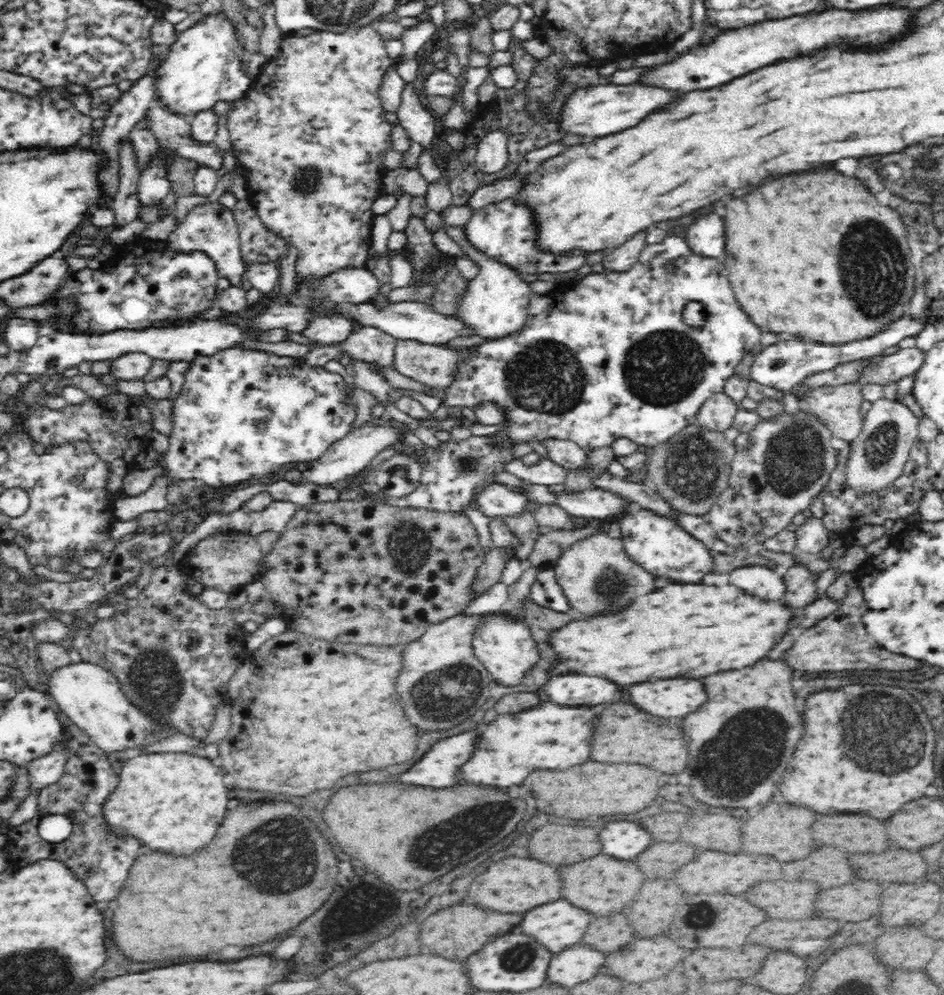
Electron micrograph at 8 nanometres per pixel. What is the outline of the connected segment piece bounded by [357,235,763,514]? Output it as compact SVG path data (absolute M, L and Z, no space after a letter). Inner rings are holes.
M667 236L662 242L646 245L640 253L640 259L627 272L609 272L603 271L601 274L589 274L575 285L568 288L558 287L555 291L546 295L538 295L533 293L531 301L528 305L528 314L525 318L525 326L520 331L510 334L508 337L496 341L484 341L480 346L465 347L463 358L455 364L455 371L448 383L443 389L436 387L428 387L425 384L422 394L426 396L436 396L440 400L442 406L458 406L458 408L478 408L484 402L495 404L503 414L503 421L500 423L500 430L494 434L486 434L486 436L476 436L470 434L466 440L456 440L450 438L446 442L440 442L436 448L424 444L422 448L422 456L420 456L421 464L421 482L420 486L414 492L406 497L394 498L388 497L381 492L372 494L372 492L364 492L358 494L357 498L373 499L382 501L384 504L396 506L400 508L414 508L436 510L440 512L458 512L465 514L470 508L478 509L478 501L476 496L486 490L488 486L500 485L500 478L504 478L504 474L508 474L508 464L519 459L520 455L516 455L516 446L520 442L530 442L530 440L538 440L545 442L550 439L572 440L580 445L585 451L592 451L601 446L611 446L618 438L624 437L632 440L636 444L643 444L647 447L656 446L657 444L666 442L672 435L680 432L688 425L695 424L695 416L698 409L708 400L714 393L722 392L724 383L735 374L735 368L740 364L742 356L760 344L762 330L757 328L755 324L749 321L748 315L741 309L739 302L736 300L733 288L730 288L730 282L726 274L724 264L718 262L714 258L706 258L694 253L694 251L686 243L686 239L678 238L678 236ZM689 300L698 300L706 305L708 311L708 320L702 328L692 328L684 324L681 319L681 312L684 305Z

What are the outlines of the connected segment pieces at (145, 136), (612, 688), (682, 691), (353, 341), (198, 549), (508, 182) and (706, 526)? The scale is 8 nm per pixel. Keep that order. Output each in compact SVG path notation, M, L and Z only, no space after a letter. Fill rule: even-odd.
M140 120L130 131L127 140L131 144L136 168L141 173L144 168L152 164L154 158L158 158L161 152L159 142L145 126L145 120Z
M564 674L548 680L544 686L552 702L564 706L594 706L612 702L618 686L604 678L582 676L582 674Z
M670 678L658 682L642 682L628 688L632 704L660 718L682 718L704 704L704 688L692 678Z
M356 326L350 336L338 344L341 351L346 351L358 361L376 362L393 368L390 363L391 352L396 347L397 339L382 329L374 326Z
M232 530L214 536L208 535L202 543L194 546L184 558L182 568L186 575L192 576L204 586L212 586L212 589L203 587L203 592L196 596L209 609L222 609L228 606L228 598L231 593L223 592L233 593L236 590L245 590L246 585L238 587L238 584L250 582L248 580L250 566L252 566L252 574L256 574L254 570L262 564L262 554L260 554L260 547L255 537L243 531Z
M510 176L504 179L496 179L493 183L482 185L473 190L470 198L466 200L466 208L478 211L489 204L503 202L506 199L514 199L521 189L521 176Z
M675 511L671 518L678 526L682 527L688 534L703 542L708 549L716 553L726 553L727 544L720 540L720 537L714 532L712 525L701 515L691 515Z

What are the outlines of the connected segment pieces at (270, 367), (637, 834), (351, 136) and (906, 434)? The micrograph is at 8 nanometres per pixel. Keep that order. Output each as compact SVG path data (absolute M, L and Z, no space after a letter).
M228 348L218 351L210 357L198 357L190 361L190 368L185 372L185 381L182 385L181 391L175 400L172 409L172 432L168 436L168 448L164 451L164 474L154 478L152 486L138 494L137 496L127 496L126 498L118 498L114 502L114 515L118 521L130 521L136 518L143 512L150 512L150 510L163 510L168 506L166 500L166 493L168 493L168 486L174 480L193 479L198 484L204 484L214 488L231 489L235 485L252 479L256 482L260 480L273 479L282 474L282 465L286 463L308 463L317 459L325 450L330 448L330 445L343 436L346 436L354 425L354 418L356 418L356 407L347 406L345 404L345 396L343 396L343 376L334 372L325 370L324 367L312 367L307 365L304 361L304 376L302 376L302 361L303 358L290 358L285 356L278 356L277 354L269 354L258 351L244 351L242 349Z
M606 822L598 830L598 838L602 852L622 860L634 858L650 844L650 836L634 822Z
M371 23L352 27L340 33L329 30L311 30L306 35L301 35L299 32L284 34L280 41L279 51L266 61L260 68L260 74L256 76L256 80L249 84L248 90L244 91L240 99L232 101L226 112L226 116L228 116L226 124L232 142L230 150L236 157L238 166L242 168L248 193L247 203L254 208L258 219L270 233L281 237L291 246L296 246L298 258L296 258L296 278L294 280L297 283L306 282L309 279L310 281L326 279L339 271L363 269L367 265L371 253L371 231L375 218L372 204L383 195L382 178L387 171L384 166L384 156L386 156L386 152L394 150L392 116L384 109L384 103L380 97L384 74L393 65L395 65L395 59L385 49L385 38L376 31L376 27Z
M877 392L865 417L860 434L851 442L852 454L846 462L846 481L857 493L877 491L899 477L908 460L910 447L918 436L919 418L912 410L906 404L896 399L888 400Z

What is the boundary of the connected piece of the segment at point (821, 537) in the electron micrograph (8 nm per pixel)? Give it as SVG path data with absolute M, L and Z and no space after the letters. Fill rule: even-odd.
M818 517L800 518L795 531L795 550L819 556L821 550L828 544L827 530Z

